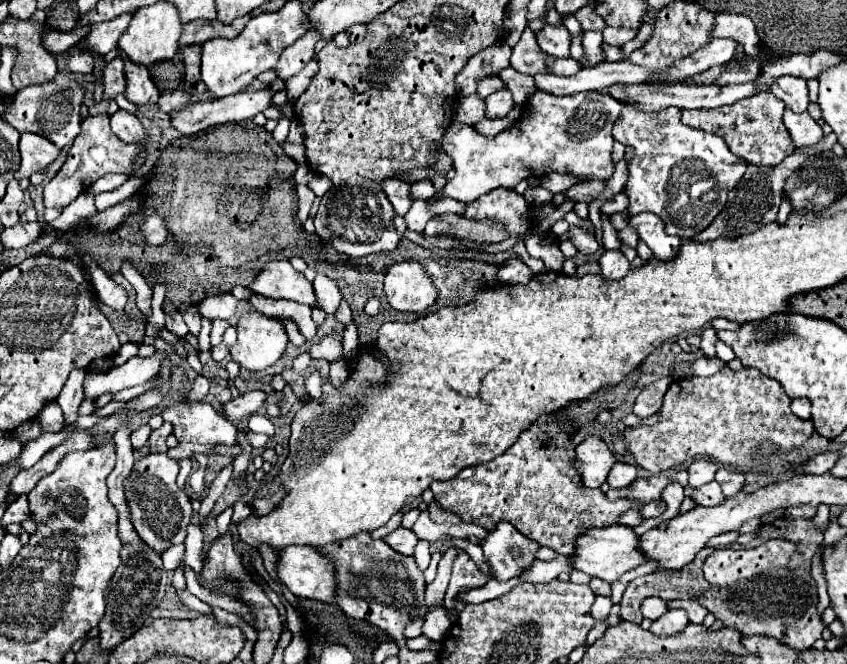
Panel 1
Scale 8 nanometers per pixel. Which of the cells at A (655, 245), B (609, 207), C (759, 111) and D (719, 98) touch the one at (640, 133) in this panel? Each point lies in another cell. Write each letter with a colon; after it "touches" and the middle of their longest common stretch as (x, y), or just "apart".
A: touches (662, 222)
B: touches (627, 200)
C: touches (715, 135)
D: touches (651, 110)

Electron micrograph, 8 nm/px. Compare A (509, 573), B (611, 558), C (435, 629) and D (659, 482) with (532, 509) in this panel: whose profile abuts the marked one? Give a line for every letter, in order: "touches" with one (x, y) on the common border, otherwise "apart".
A: touches (518, 530)
B: touches (586, 531)
C: apart
D: touches (619, 498)

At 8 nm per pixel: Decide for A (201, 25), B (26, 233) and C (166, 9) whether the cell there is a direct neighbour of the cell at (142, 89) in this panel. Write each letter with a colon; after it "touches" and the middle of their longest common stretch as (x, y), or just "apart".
A: apart
B: apart
C: touches (130, 58)

